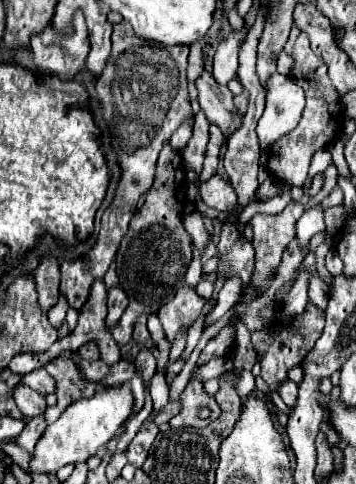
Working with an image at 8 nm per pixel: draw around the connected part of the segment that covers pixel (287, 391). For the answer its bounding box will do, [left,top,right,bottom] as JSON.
[277,380,297,406]

